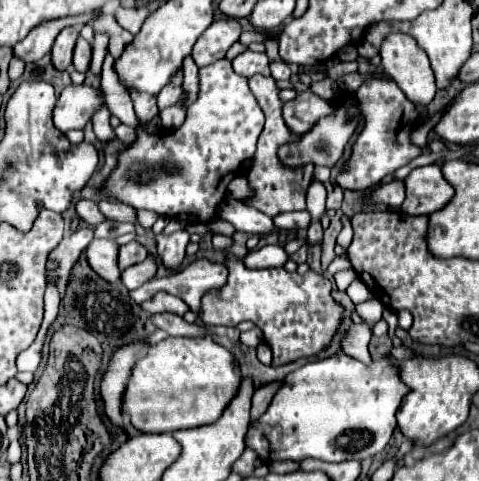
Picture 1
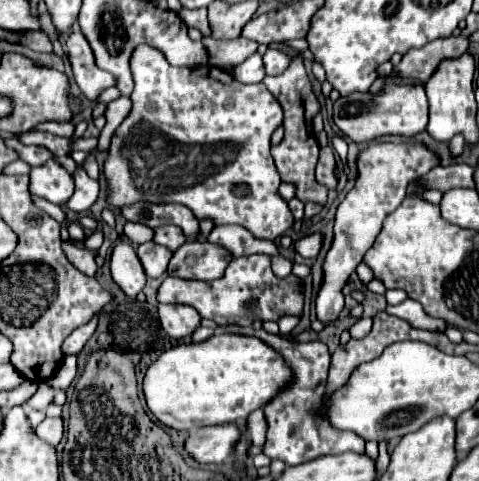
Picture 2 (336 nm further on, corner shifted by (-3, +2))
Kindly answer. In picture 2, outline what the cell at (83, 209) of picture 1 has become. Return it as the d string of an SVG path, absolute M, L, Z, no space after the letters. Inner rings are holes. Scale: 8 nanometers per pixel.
M126 221L124 223L124 235L132 241L132 245L140 245L140 243L146 243L152 239L152 229L146 227L144 223Z

